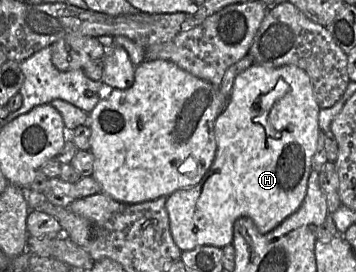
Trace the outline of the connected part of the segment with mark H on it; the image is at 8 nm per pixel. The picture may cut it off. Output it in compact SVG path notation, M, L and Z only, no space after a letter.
M254 63L235 77L227 104L214 123L217 151L210 170L198 184L167 196L171 234L182 252L202 245L223 248L232 244L233 226L240 217L249 217L261 233L269 233L299 209L320 134L320 110L310 77L295 65L266 67Z

